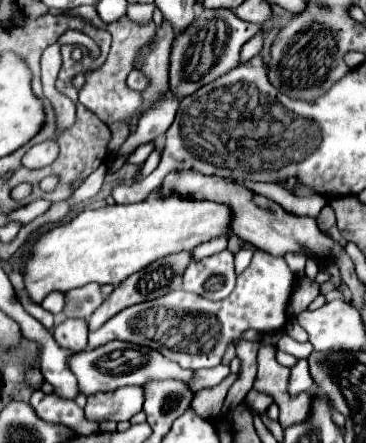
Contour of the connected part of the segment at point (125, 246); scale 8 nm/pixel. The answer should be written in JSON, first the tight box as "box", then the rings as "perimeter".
{"box":[25,187,231,303],"perimeter":[[[163,187],[153,189],[147,199],[141,203],[131,205],[111,205],[101,207],[95,211],[81,211],[77,217],[73,217],[69,223],[63,223],[45,235],[41,235],[31,245],[31,259],[27,261],[27,273],[25,273],[25,287],[29,291],[31,301],[41,303],[51,291],[69,291],[75,287],[83,287],[87,283],[111,283],[119,285],[129,275],[145,269],[153,261],[159,261],[161,257],[167,257],[169,253],[181,253],[185,249],[193,251],[197,245],[211,241],[213,237],[229,237],[231,235],[231,209],[223,203],[215,201],[201,201],[201,199],[189,199],[181,193],[167,193]]]}

